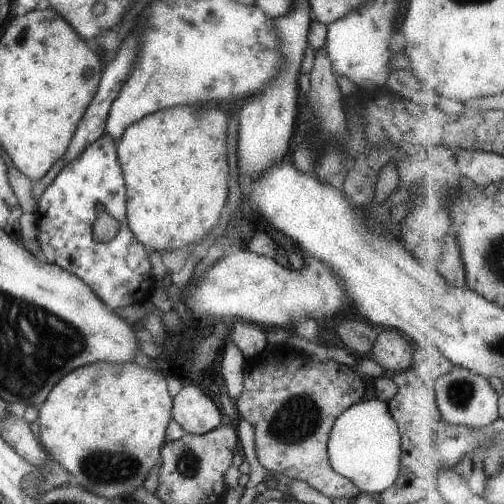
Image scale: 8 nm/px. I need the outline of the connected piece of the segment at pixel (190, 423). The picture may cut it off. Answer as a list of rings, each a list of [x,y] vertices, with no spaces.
[[[98,362],[70,372],[50,390],[39,409],[40,444],[50,460],[63,467],[72,482],[83,490],[108,501],[115,498],[128,500],[138,488],[144,486],[154,465],[161,460],[161,451],[167,440],[166,430],[172,419],[186,433],[194,435],[207,434],[225,422],[216,404],[194,382],[186,382],[183,390],[171,398],[166,376],[157,371],[141,368],[134,362],[120,366]]]

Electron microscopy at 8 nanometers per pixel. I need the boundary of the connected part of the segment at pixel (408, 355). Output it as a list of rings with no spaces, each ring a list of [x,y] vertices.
[[[384,330],[378,334],[369,357],[384,368],[384,375],[394,375],[413,366],[414,348],[402,334]]]

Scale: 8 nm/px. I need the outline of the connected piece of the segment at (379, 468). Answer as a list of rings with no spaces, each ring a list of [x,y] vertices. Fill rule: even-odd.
[[[361,400],[342,412],[331,431],[328,455],[334,471],[348,478],[360,493],[378,497],[391,488],[400,473],[402,452],[398,427],[385,405]]]

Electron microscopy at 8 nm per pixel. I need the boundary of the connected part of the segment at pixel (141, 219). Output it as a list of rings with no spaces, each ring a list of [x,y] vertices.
[[[204,104],[200,108],[198,106],[172,106],[172,108],[158,110],[134,122],[131,126],[128,126],[121,140],[117,142],[117,158],[125,181],[125,194],[127,195],[126,211],[128,227],[134,239],[150,251],[159,251],[161,254],[164,254],[167,251],[180,250],[184,246],[188,246],[188,244],[206,240],[210,234],[213,236],[219,229],[219,223],[229,196],[229,166],[226,160],[226,120],[228,120],[228,114],[220,112],[220,108],[206,108]]]

